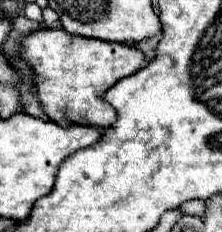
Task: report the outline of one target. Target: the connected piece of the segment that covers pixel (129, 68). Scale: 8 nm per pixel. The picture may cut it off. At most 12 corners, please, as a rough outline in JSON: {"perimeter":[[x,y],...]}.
{"perimeter":[[62,28],[22,40],[46,116],[112,126],[106,90],[146,64],[136,46]]}

